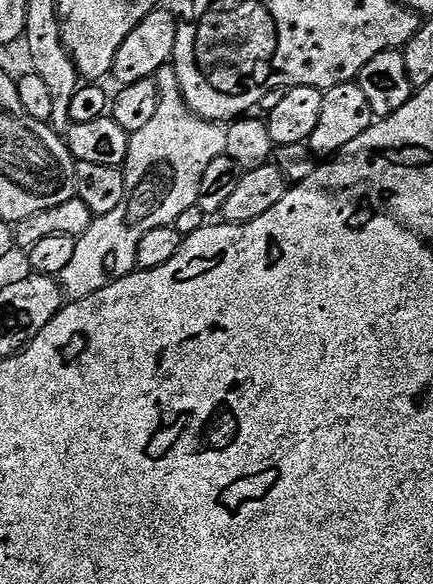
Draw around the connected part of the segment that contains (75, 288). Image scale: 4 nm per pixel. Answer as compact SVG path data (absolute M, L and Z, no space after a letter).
M172 66L161 67L155 78L161 90L159 109L155 109L155 117L151 117L144 129L129 136L129 152L123 168L125 179L131 185L129 193L119 209L96 216L87 233L76 236L75 253L59 276L62 292L70 300L91 297L91 293L99 293L99 289L138 270L139 241L151 229L174 226L180 215L197 207L199 185L203 173L207 173L207 165L227 149L226 128L200 119L190 109L181 96L181 86Z

